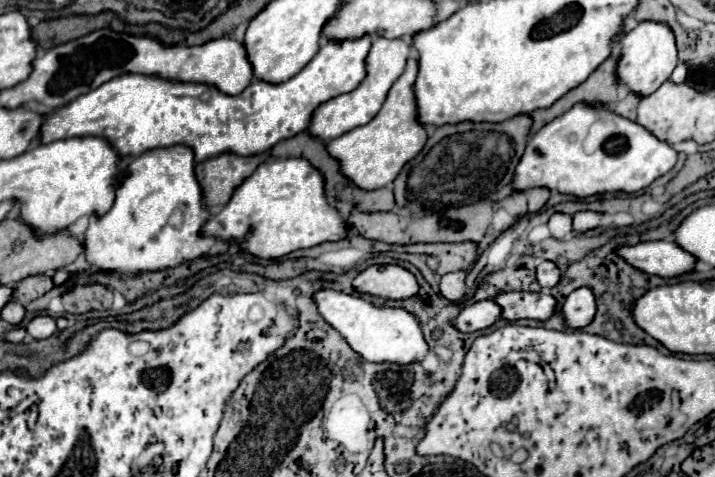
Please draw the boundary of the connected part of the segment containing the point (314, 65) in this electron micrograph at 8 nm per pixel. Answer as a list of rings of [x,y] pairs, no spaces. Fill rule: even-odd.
[[[368,35],[354,41],[324,39],[314,59],[292,79],[280,85],[252,81],[236,97],[224,95],[210,85],[174,83],[162,77],[126,73],[46,113],[48,123],[44,123],[44,131],[40,131],[40,143],[100,135],[108,139],[124,159],[138,157],[148,149],[182,143],[192,147],[196,163],[226,151],[234,155],[260,155],[278,141],[304,131],[320,103],[360,85],[366,77],[364,61],[370,51],[370,41]]]

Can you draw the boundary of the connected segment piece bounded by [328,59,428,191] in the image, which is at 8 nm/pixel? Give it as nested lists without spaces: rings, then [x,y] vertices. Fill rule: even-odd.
[[[408,59],[404,73],[388,91],[388,97],[378,115],[370,123],[354,127],[352,131],[328,143],[328,151],[340,159],[340,171],[344,171],[344,175],[348,175],[356,187],[364,187],[364,191],[374,191],[390,185],[400,169],[418,155],[418,151],[424,147],[424,141],[428,139],[424,127],[416,121],[416,99],[412,91],[416,75],[418,63],[414,59]]]

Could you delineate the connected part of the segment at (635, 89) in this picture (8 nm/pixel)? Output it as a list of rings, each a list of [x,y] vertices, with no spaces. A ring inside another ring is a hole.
[[[644,21],[638,23],[636,29],[618,37],[620,43],[620,63],[616,65],[616,75],[620,75],[620,85],[626,85],[634,95],[650,95],[664,81],[668,81],[670,73],[678,63],[674,33],[664,23]]]

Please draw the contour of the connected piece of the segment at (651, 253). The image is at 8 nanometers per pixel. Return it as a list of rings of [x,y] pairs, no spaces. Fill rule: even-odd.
[[[674,241],[638,243],[634,247],[622,247],[618,255],[648,275],[660,275],[668,279],[690,273],[696,265],[696,257],[688,255],[688,251]]]

